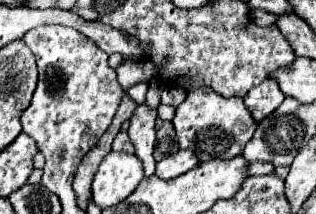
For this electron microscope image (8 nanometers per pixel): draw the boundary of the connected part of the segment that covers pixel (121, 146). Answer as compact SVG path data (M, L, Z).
M120 132L120 134L114 138L112 150L114 150L114 152L128 152L128 154L134 152L134 146L132 146L132 142L130 142L130 138L128 138L126 132Z

